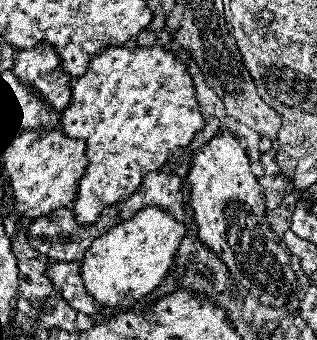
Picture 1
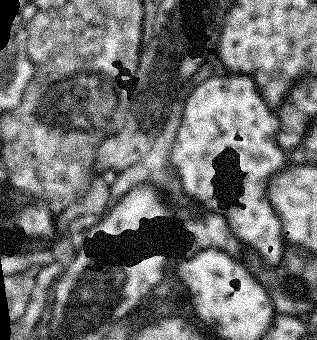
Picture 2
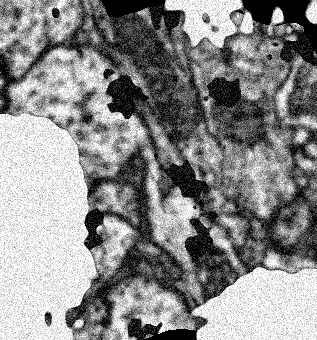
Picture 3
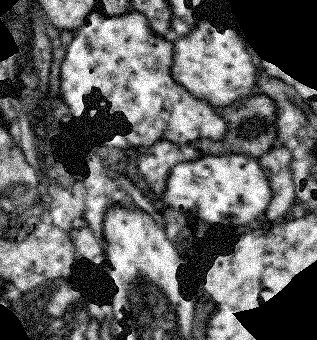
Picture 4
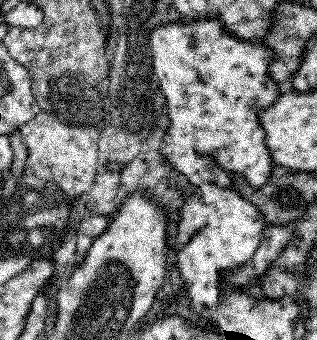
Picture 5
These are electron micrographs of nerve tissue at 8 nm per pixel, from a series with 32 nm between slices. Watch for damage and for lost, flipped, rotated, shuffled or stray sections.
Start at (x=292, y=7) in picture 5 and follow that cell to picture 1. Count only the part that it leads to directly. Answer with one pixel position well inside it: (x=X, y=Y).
(x=39, y=69)

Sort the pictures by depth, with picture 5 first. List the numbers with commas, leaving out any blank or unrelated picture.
5, 4, 2, 3, 1

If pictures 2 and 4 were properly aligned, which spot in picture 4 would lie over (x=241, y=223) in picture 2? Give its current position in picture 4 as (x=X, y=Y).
(x=181, y=131)

